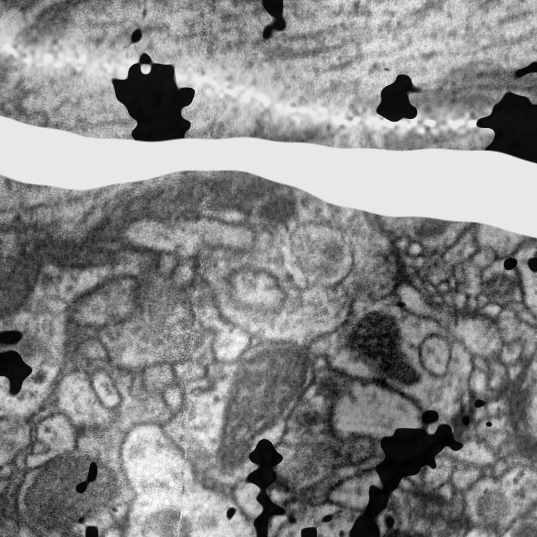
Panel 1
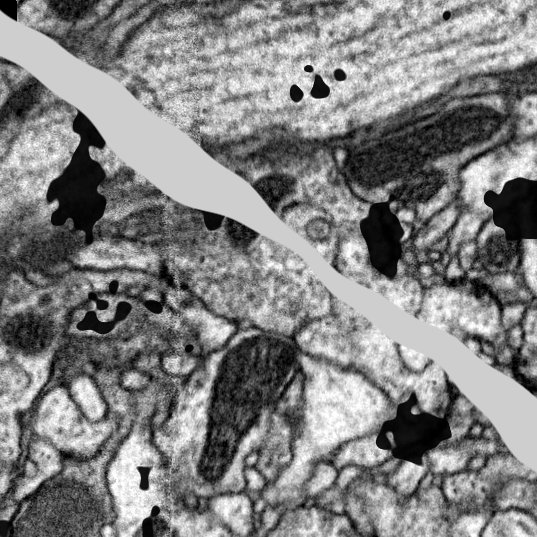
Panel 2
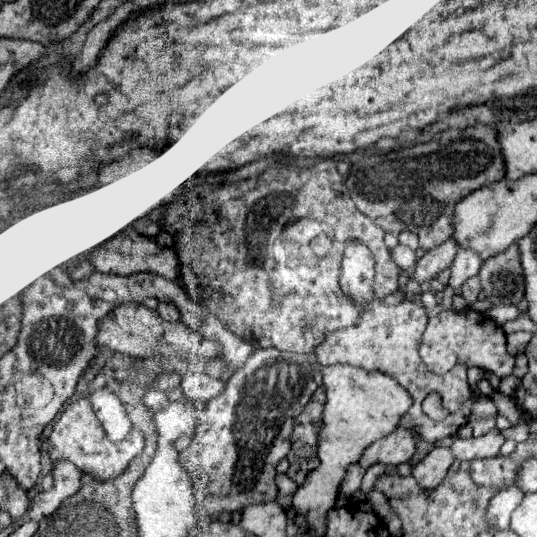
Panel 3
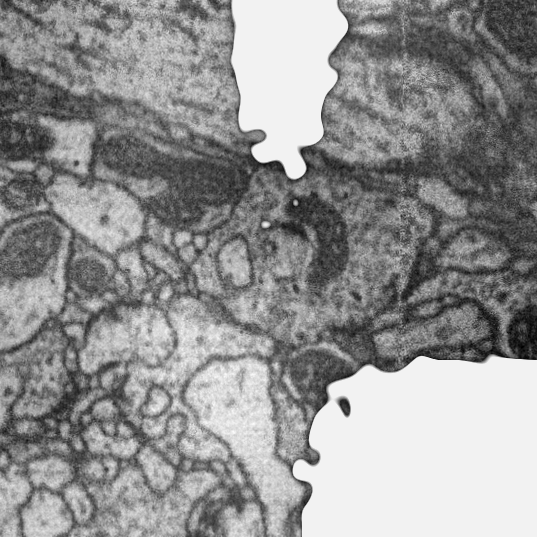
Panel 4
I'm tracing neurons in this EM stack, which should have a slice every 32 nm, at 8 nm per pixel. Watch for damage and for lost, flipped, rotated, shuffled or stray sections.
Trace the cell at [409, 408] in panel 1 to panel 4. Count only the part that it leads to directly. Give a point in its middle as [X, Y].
[231, 399]

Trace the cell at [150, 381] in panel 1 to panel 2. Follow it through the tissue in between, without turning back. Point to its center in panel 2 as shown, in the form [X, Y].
[147, 362]

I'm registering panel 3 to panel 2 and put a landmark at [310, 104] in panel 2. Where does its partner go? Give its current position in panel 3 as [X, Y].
[313, 125]

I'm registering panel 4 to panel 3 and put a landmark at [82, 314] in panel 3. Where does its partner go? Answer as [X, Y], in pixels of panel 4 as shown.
[513, 309]

